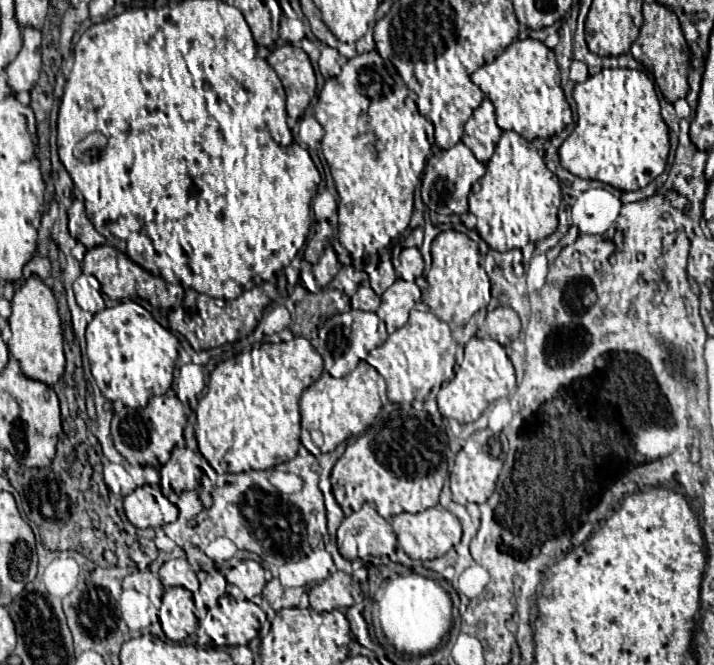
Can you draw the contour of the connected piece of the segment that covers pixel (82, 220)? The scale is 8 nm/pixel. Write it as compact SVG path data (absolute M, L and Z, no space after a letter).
M74 199L72 207L70 207L70 211L68 211L68 217L70 217L70 235L72 235L74 239L78 239L86 249L92 249L92 247L96 247L96 245L106 243L106 239L94 229L92 221L88 219L82 201Z

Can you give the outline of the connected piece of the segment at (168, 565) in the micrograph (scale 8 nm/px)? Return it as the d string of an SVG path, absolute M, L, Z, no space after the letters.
M185 558L165 562L159 570L159 576L164 588L181 586L192 593L199 589L197 575Z

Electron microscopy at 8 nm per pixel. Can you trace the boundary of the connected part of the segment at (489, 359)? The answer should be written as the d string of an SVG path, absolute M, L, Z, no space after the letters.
M472 337L464 347L464 361L456 369L456 377L442 385L438 393L438 407L442 417L458 419L460 423L476 421L484 409L500 397L506 397L510 389L516 387L514 367L504 351L504 347L494 339Z

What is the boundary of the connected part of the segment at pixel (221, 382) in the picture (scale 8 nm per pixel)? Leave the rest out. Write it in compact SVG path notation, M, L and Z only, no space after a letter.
M294 337L288 343L262 343L249 353L241 353L218 363L210 373L208 393L198 401L196 407L197 421L194 429L201 454L207 461L209 456L211 460L216 457L228 473L266 471L294 459L301 445L300 395L310 383L314 383L314 379L322 375L322 371L322 357L304 337Z

